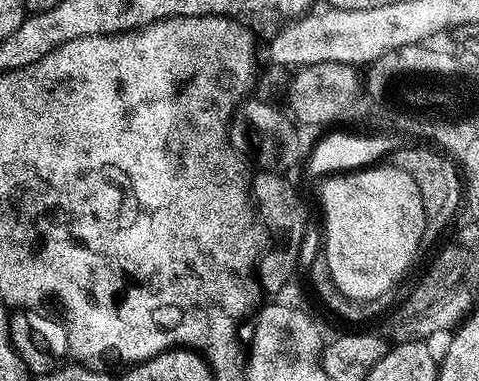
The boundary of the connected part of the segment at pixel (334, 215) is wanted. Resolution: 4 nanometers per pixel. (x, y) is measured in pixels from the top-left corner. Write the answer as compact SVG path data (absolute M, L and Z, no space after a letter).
M375 165L354 173L336 174L323 183L323 227L327 230L327 268L341 293L350 299L379 299L399 282L399 270L411 255L413 237L421 226L417 213L414 186L409 185L409 173L390 165Z

